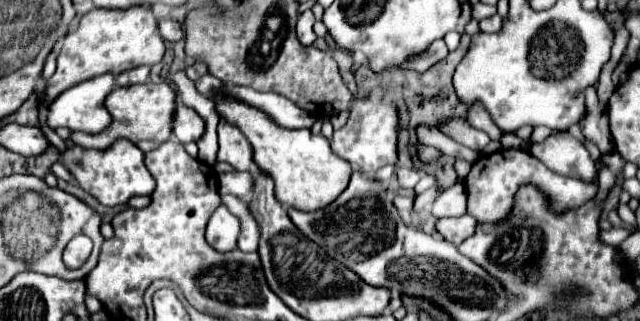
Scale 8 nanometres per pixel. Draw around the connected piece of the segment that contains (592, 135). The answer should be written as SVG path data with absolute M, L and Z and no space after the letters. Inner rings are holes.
M589 86L585 90L586 114L580 122L582 134L592 140L602 154L612 150L612 140L608 132L608 114L606 114L606 104L598 101L595 86Z

